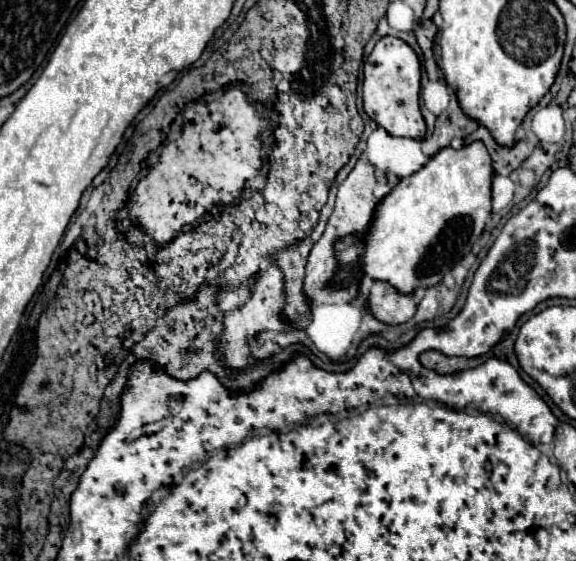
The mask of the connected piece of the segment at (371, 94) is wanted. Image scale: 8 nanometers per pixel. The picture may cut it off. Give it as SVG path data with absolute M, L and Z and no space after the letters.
M394 36L380 38L364 62L362 82L364 112L390 136L422 140L426 134L426 122L420 114L418 94L420 94L420 60L416 52L400 38Z

